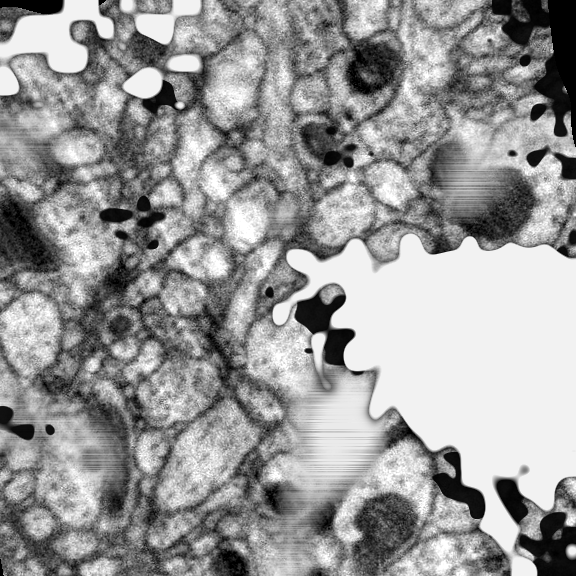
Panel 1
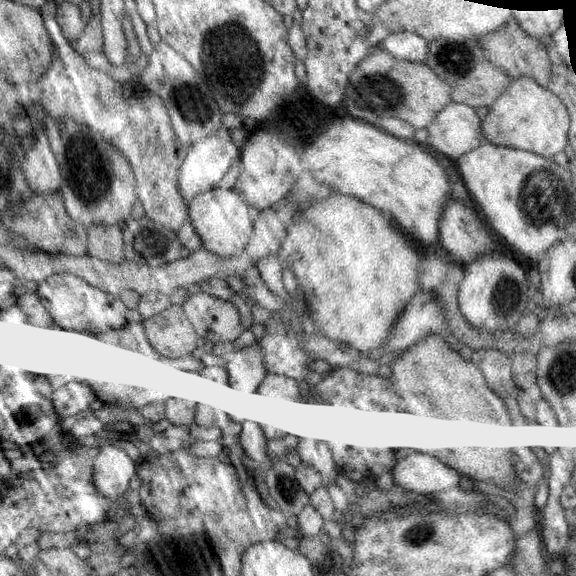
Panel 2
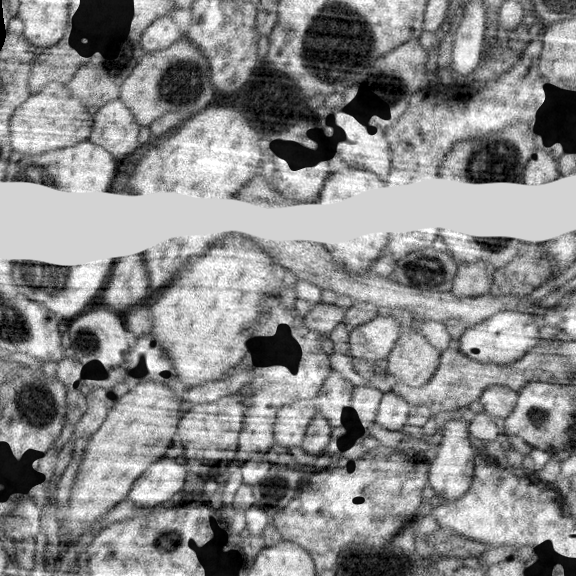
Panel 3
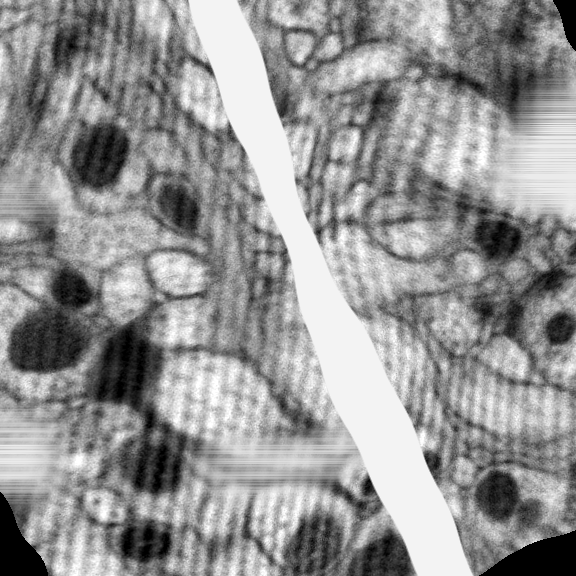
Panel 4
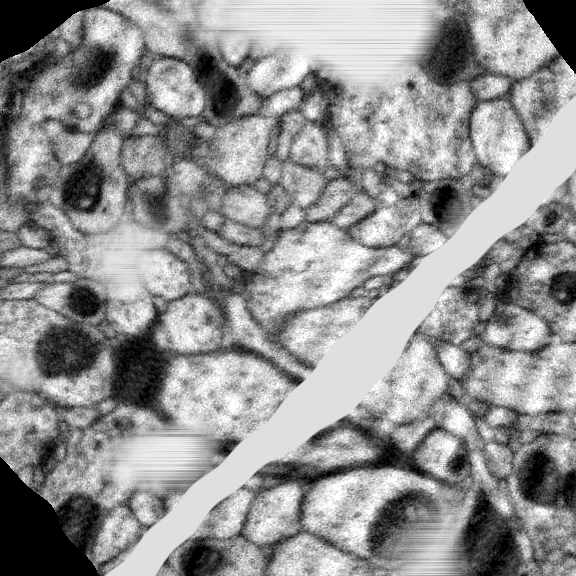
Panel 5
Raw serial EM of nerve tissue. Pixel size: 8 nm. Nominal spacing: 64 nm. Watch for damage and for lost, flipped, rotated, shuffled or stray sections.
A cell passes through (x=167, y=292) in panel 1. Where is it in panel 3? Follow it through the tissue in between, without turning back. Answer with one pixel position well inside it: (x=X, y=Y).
(x=292, y=420)

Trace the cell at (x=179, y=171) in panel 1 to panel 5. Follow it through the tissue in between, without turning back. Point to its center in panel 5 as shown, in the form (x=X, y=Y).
(x=169, y=19)

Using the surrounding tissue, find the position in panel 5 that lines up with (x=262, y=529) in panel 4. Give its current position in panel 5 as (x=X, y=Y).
(x=321, y=522)

